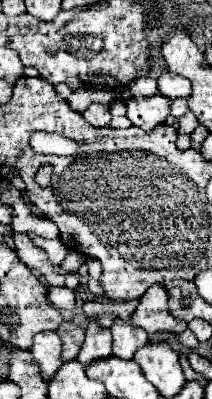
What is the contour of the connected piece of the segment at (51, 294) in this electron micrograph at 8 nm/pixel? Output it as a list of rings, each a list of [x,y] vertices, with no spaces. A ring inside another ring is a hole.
[[[49,288],[47,290],[47,298],[51,300],[53,306],[57,306],[61,310],[75,308],[75,294],[69,288]]]

